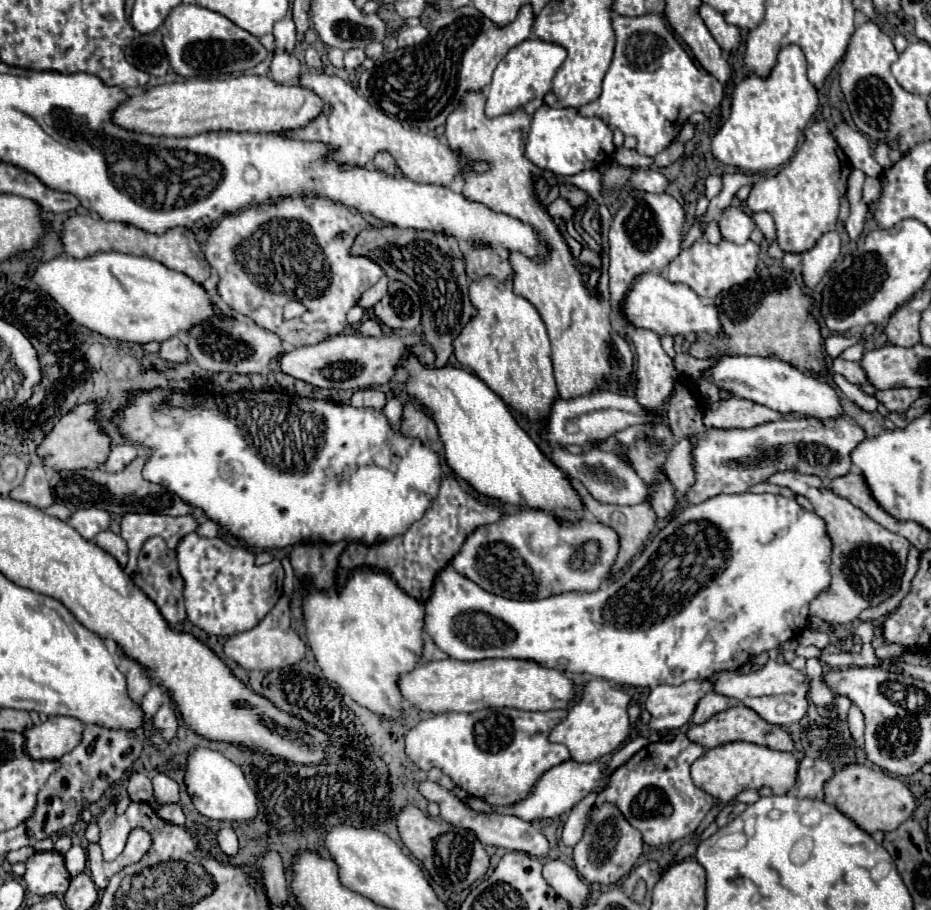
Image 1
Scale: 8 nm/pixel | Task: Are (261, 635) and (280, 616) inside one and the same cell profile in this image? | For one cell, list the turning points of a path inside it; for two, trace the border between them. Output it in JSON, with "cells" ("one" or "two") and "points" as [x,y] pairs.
{"cells":"one","points":[[262,633]]}

